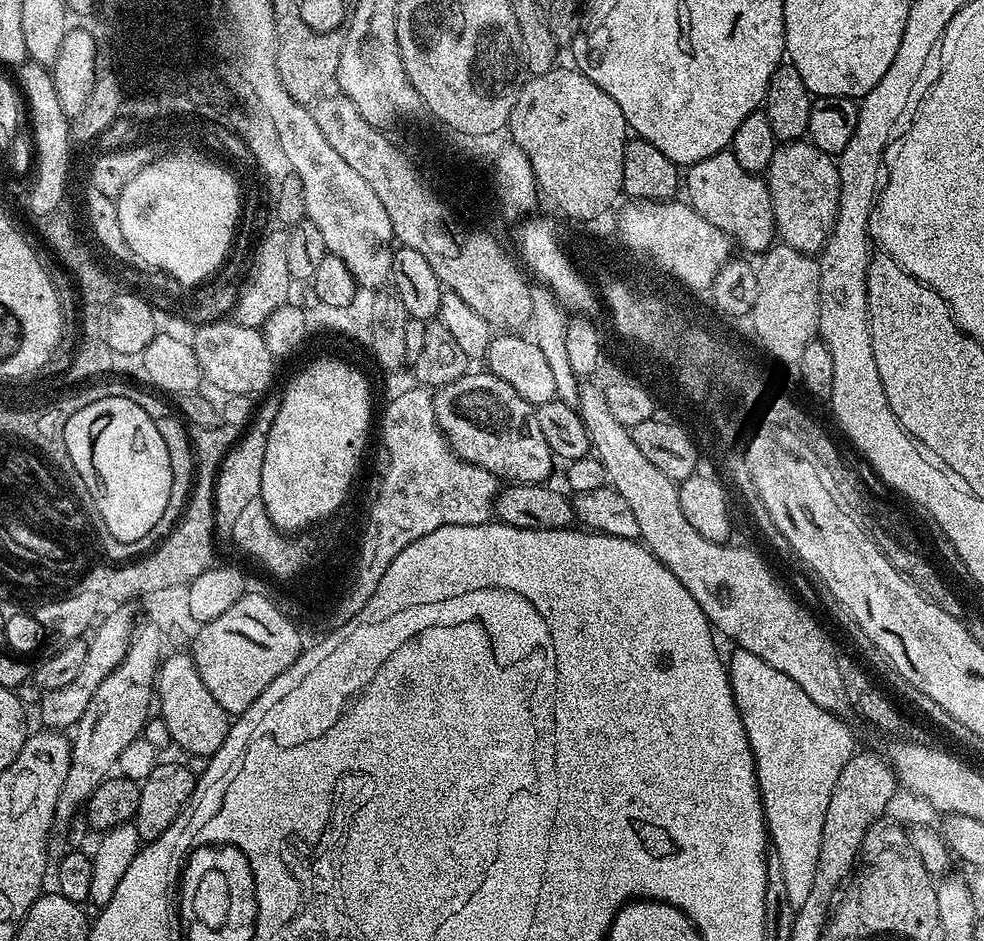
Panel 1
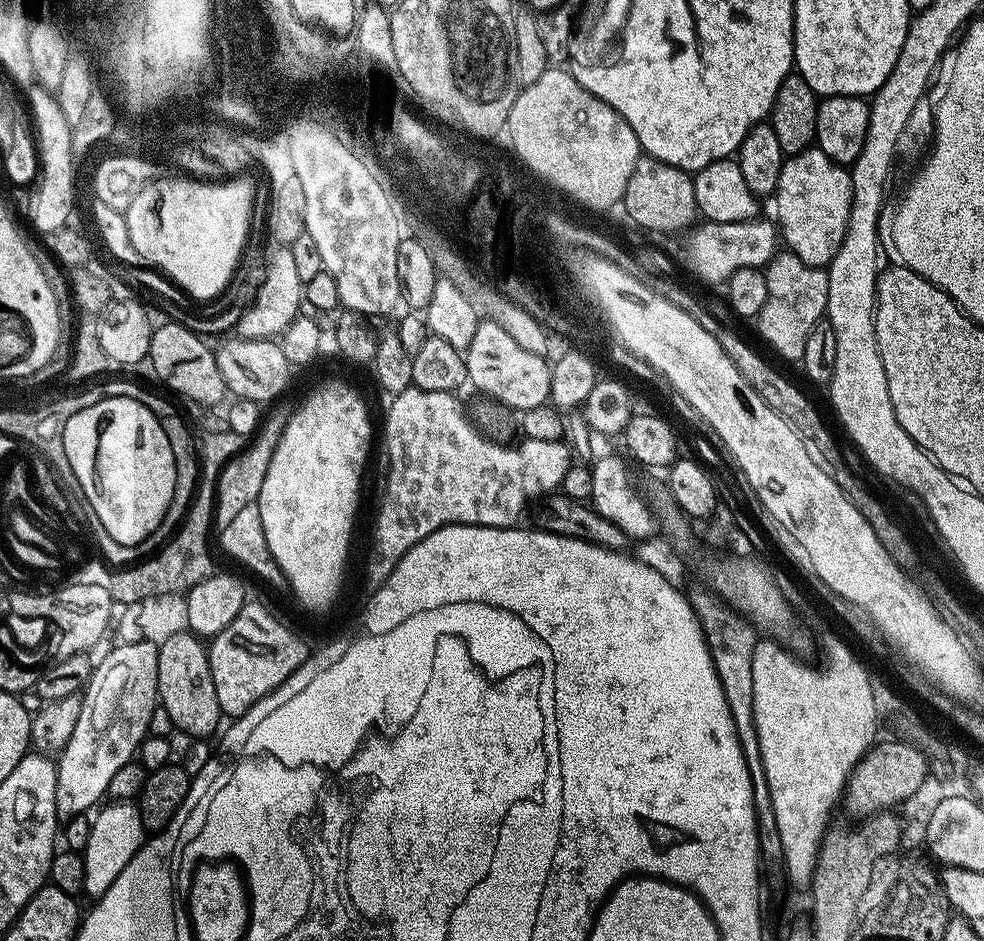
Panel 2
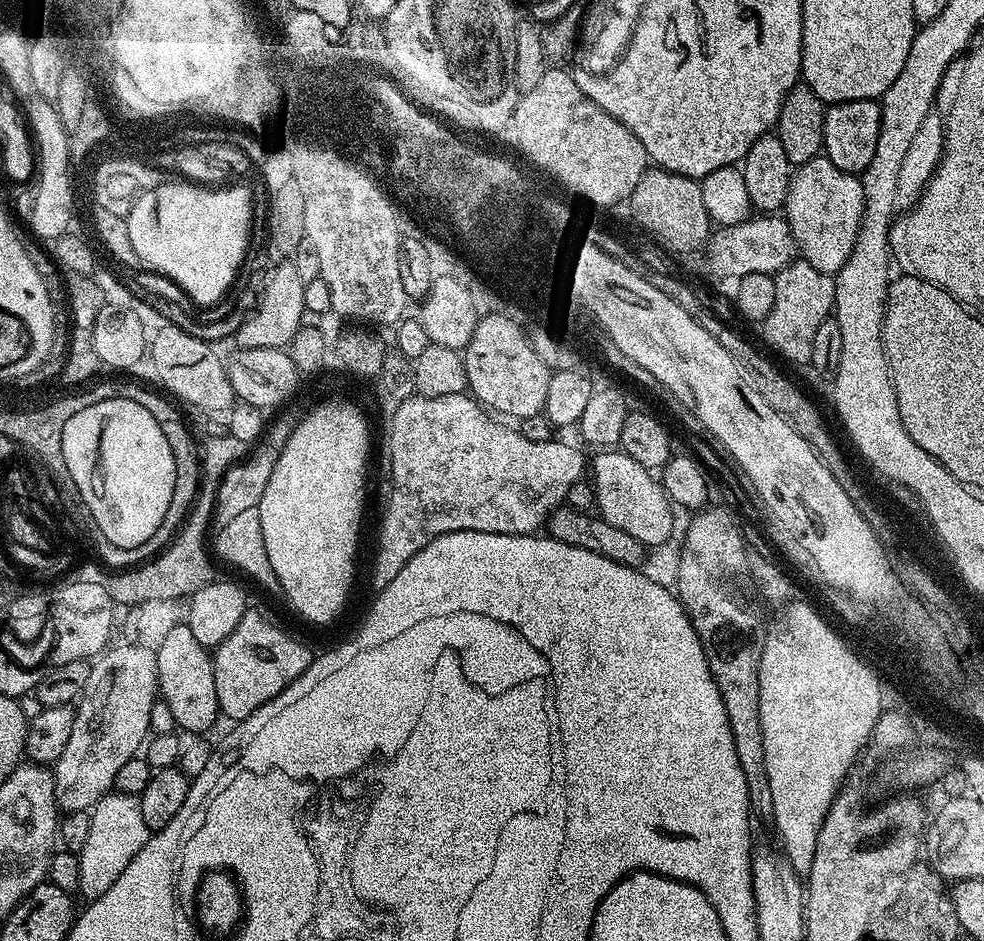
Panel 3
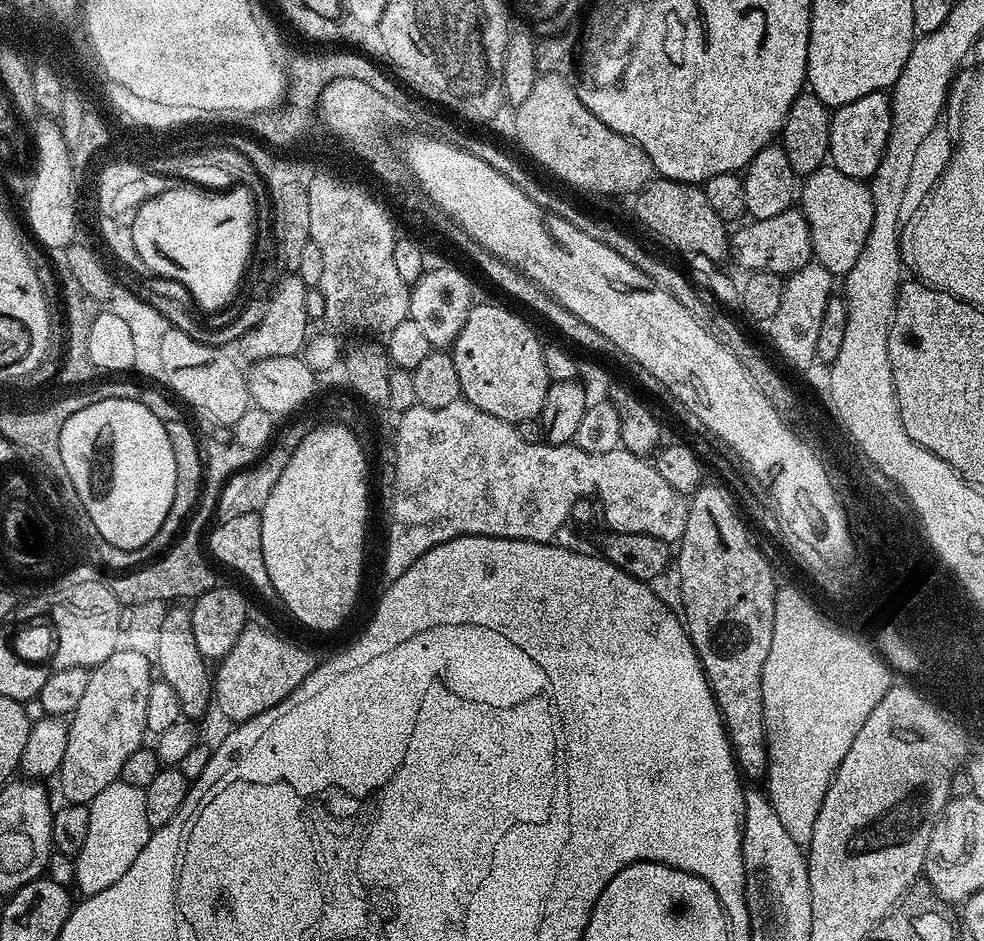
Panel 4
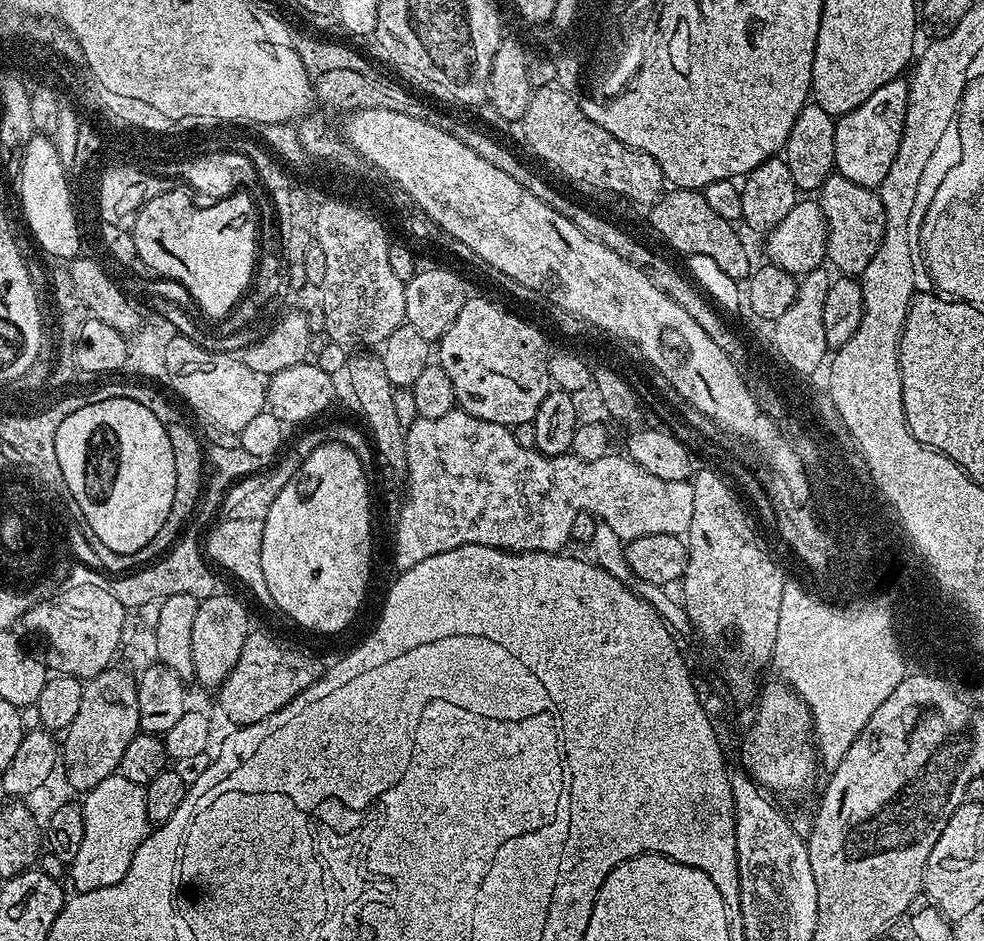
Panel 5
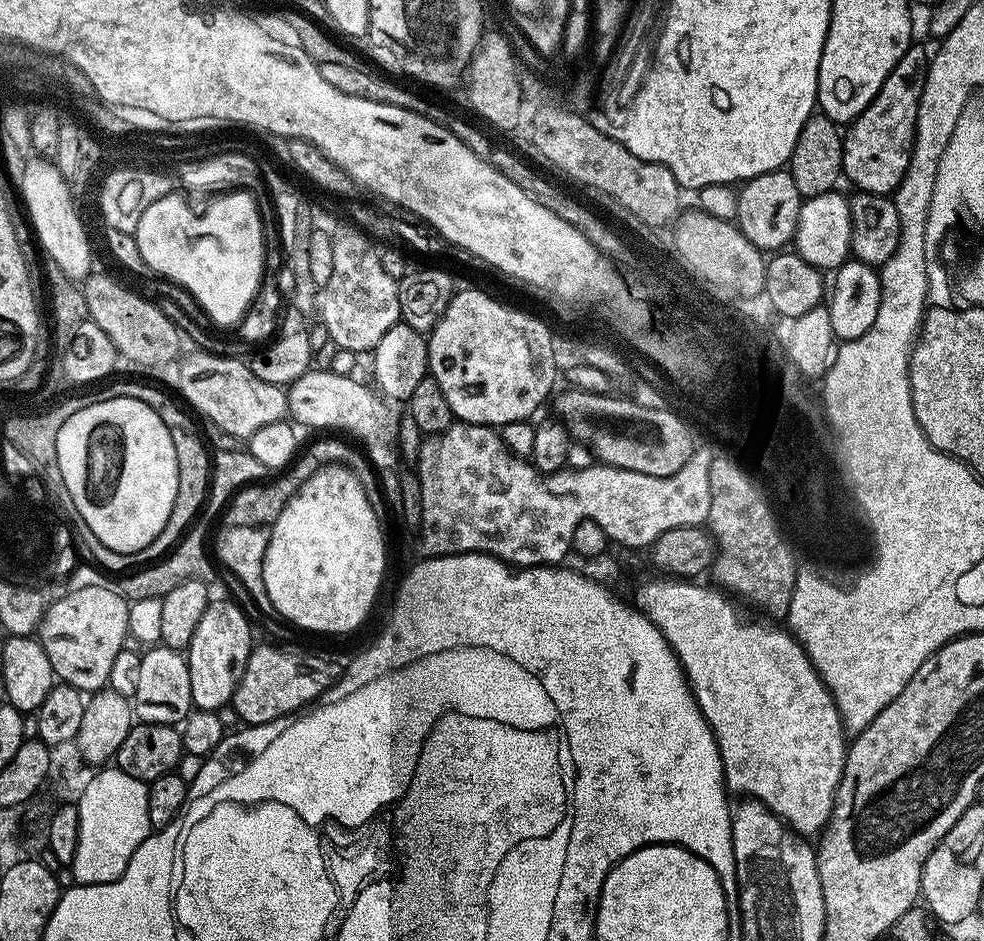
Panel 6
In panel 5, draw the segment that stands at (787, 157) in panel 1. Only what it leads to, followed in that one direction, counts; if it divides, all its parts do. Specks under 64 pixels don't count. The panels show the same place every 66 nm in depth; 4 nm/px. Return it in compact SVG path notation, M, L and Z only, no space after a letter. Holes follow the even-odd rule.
M833 174L818 189L818 203L828 223L827 263L833 269L836 267L837 273L859 277L876 254L887 230L886 210L882 210L879 191L858 186L858 182L850 182L850 178Z

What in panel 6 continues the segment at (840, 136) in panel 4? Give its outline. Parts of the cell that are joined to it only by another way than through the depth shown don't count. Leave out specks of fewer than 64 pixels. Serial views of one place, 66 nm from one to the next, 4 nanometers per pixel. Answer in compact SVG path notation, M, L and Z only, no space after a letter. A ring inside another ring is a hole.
M919 46L909 48L898 66L882 82L882 90L858 114L858 118L847 125L844 137L843 175L853 184L853 189L871 192L874 196L888 196L895 191L908 168L908 157L912 152L912 137L916 133L916 110L920 101L920 86L928 67L929 57Z

